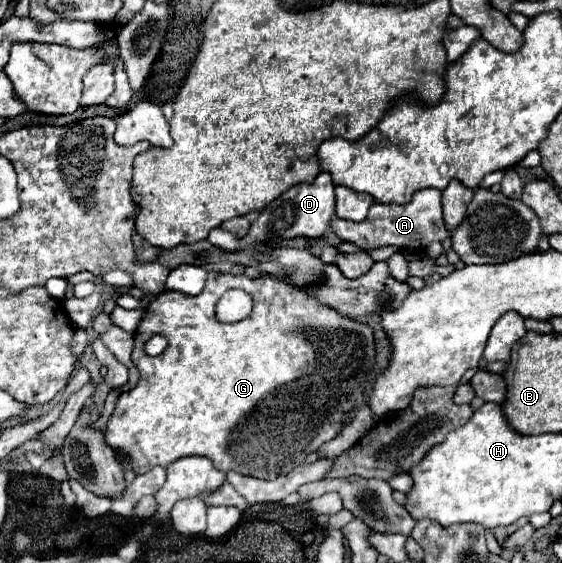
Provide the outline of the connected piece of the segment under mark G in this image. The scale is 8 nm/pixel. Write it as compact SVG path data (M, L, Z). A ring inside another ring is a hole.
M211 271L209 277L207 277L207 283L205 283L205 287L203 287L203 291L199 295L185 295L185 293L179 293L179 291L163 291L161 295L157 295L147 305L145 315L143 315L143 319L141 319L141 323L139 323L139 327L135 331L135 345L133 345L131 359L133 359L135 367L139 369L139 383L131 391L121 393L121 399L117 401L117 405L113 409L113 415L107 421L107 439L105 439L105 443L111 445L111 447L117 447L117 449L123 449L131 457L131 465L133 465L133 471L137 475L147 473L149 469L153 469L157 465L167 467L171 461L179 459L181 455L205 455L205 457L209 457L213 461L213 465L219 471L225 471L225 473L227 471L237 471L237 473L243 473L243 475L249 475L249 477L257 477L257 479L275 479L279 475L287 475L293 467L301 465L303 459L309 453L317 451L317 447L321 447L327 441L335 439L341 433L341 429L345 427L345 417L355 409L355 403L357 405L363 403L363 391L365 391L365 385L367 385L367 381L369 381L369 377L373 373L373 367L375 367L375 335L373 335L373 329L369 325L337 315L333 309L329 309L325 305L319 305L315 299L309 299L305 293L297 291L293 285L289 285L289 283L277 279L277 277L257 277L257 279L251 279L247 275L233 275L233 273ZM229 289L243 289L243 291L247 291L253 297L253 311L243 321L237 321L237 323L219 323L215 319L215 303ZM153 335L163 335L167 339L167 343L169 343L167 349L161 355L157 355L157 357L149 357L145 353L145 343ZM295 383L297 383L299 391L293 391ZM287 413L293 417L291 423L287 423L287 419L285 419Z

